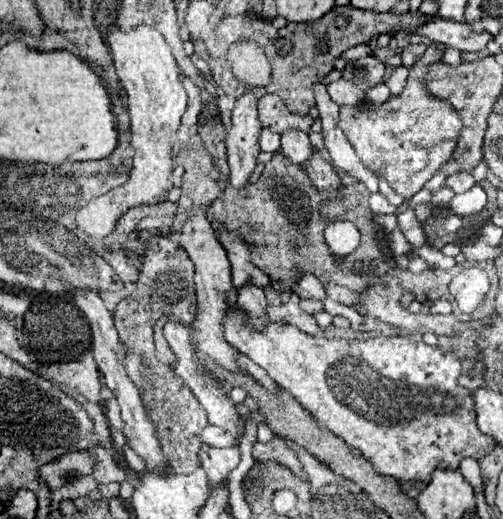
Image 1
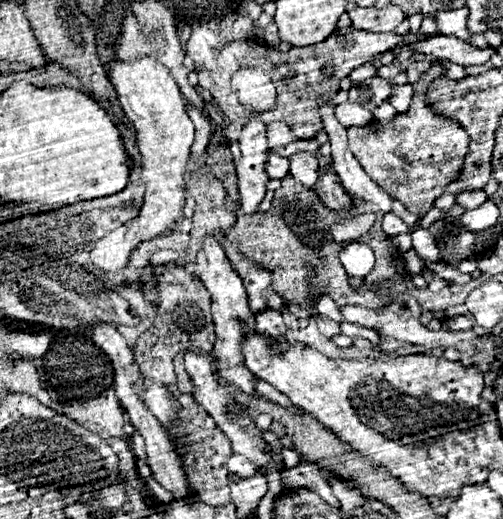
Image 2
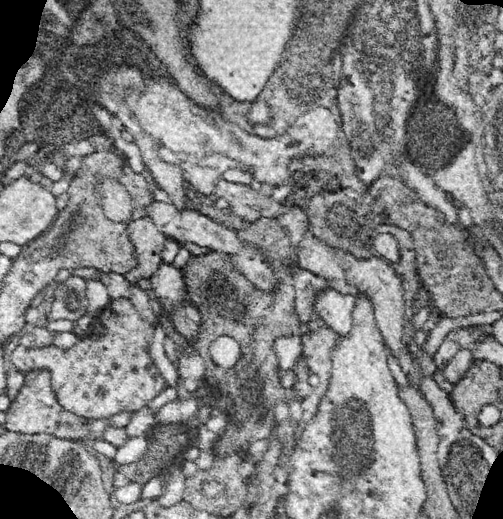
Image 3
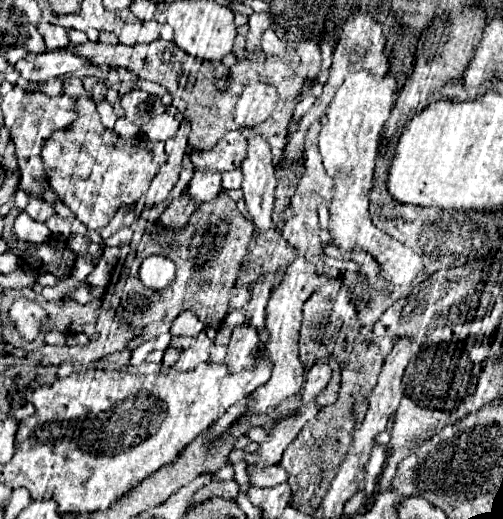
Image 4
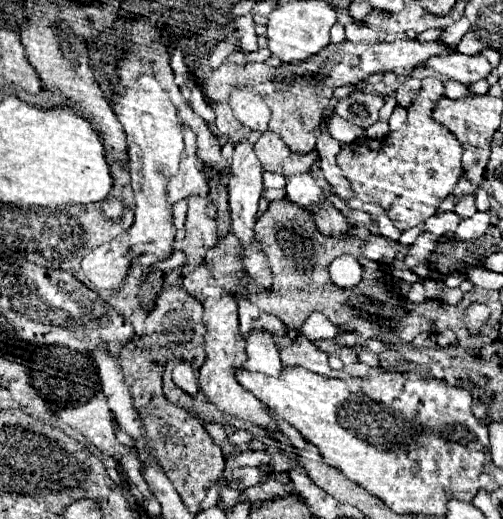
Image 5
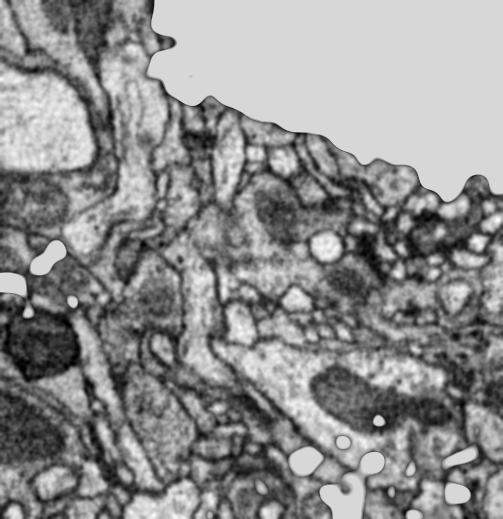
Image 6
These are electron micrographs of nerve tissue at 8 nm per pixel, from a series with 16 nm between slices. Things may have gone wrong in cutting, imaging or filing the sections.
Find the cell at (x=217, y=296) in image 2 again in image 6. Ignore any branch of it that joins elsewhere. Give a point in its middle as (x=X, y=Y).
(x=198, y=281)

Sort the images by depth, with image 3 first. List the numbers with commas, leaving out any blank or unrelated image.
3, 5, 6, 4, 1, 2

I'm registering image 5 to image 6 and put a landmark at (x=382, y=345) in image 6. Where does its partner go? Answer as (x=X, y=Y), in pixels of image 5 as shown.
(x=404, y=368)

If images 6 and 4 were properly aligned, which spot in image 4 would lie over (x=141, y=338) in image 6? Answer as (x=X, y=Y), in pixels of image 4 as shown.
(x=339, y=369)

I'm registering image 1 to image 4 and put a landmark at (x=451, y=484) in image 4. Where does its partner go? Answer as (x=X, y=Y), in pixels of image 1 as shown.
(x=39, y=437)

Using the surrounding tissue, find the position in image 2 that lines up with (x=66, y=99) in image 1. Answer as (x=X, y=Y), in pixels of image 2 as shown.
(x=74, y=137)

